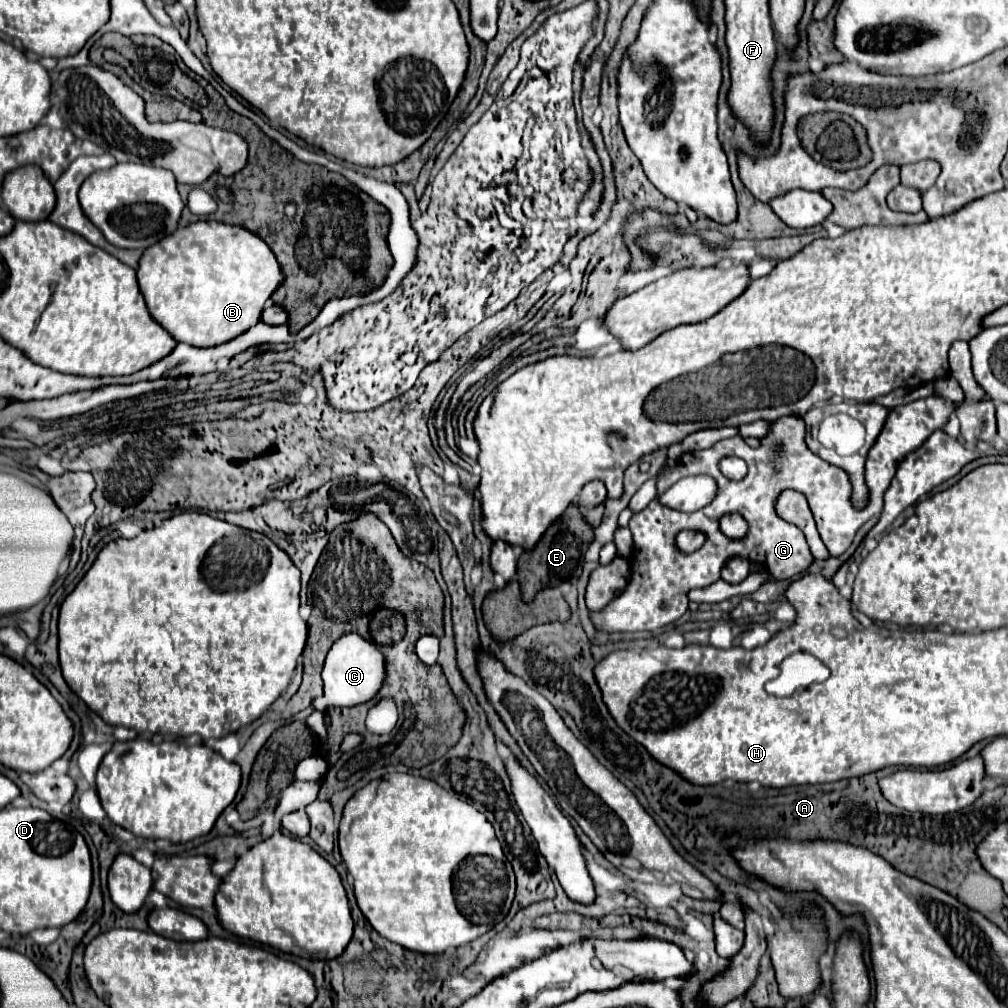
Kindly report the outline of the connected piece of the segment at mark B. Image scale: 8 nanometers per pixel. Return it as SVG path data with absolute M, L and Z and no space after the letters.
M195 221L187 227L179 227L177 233L163 237L157 245L143 251L137 267L137 283L147 301L149 313L155 321L173 335L175 341L193 347L221 345L261 319L261 311L271 293L281 285L283 273L269 245L255 233L219 223L219 221Z

